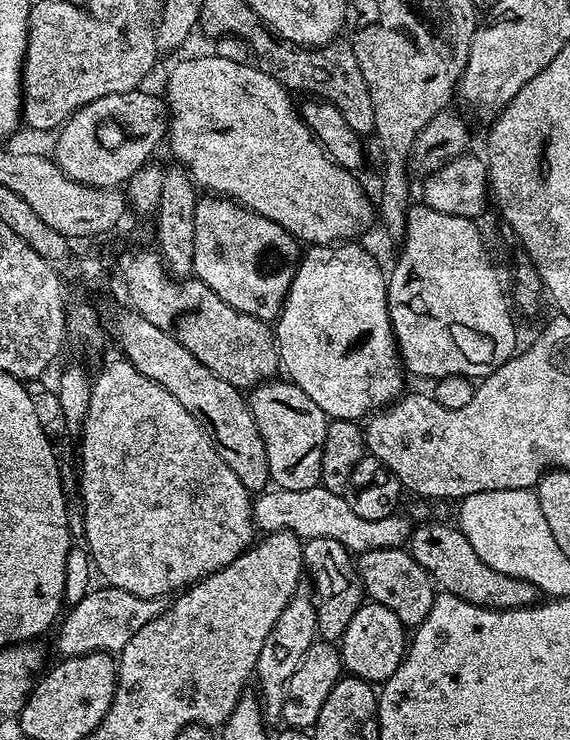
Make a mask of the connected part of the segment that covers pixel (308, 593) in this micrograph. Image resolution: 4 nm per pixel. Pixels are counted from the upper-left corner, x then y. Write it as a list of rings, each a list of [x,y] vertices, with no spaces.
[[[302,580],[296,586],[295,594],[286,604],[285,610],[278,616],[270,634],[266,634],[266,642],[262,642],[262,654],[258,654],[255,683],[260,683],[258,699],[264,713],[265,721],[275,721],[280,715],[281,706],[287,696],[290,678],[298,670],[298,665],[305,657],[306,650],[315,643],[318,636],[317,612],[314,589],[309,581]]]

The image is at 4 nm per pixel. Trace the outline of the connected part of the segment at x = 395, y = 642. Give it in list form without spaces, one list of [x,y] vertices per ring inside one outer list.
[[[365,602],[356,611],[354,618],[350,618],[350,626],[346,626],[338,647],[343,667],[351,675],[369,682],[383,682],[389,680],[404,661],[406,625],[400,621],[398,614],[394,614],[394,610],[375,602]]]

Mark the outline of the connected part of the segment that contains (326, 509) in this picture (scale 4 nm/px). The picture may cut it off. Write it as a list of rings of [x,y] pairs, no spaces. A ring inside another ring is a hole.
[[[323,486],[310,490],[286,490],[273,487],[264,490],[255,497],[252,505],[252,519],[261,533],[293,532],[304,540],[314,538],[334,538],[342,542],[342,546],[353,554],[369,552],[378,548],[399,548],[409,539],[410,524],[399,520],[399,515],[393,514],[386,518],[358,518],[354,510],[350,510],[344,496],[334,494]]]

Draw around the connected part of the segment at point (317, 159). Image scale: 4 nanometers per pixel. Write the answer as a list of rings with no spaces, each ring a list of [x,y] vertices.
[[[192,56],[189,60],[180,60],[168,72],[168,94],[166,101],[168,106],[168,130],[166,146],[172,151],[171,158],[177,165],[183,165],[185,171],[192,177],[192,181],[205,193],[215,194],[236,201],[237,204],[248,208],[251,212],[262,214],[262,218],[270,218],[270,222],[278,222],[288,233],[296,237],[297,241],[305,245],[330,244],[333,242],[348,242],[356,236],[368,224],[368,219],[373,219],[374,204],[368,201],[368,196],[364,193],[364,188],[355,180],[353,173],[347,168],[338,166],[328,157],[324,147],[316,141],[316,137],[304,125],[304,120],[300,117],[297,105],[292,105],[293,97],[289,89],[270,78],[262,69],[257,68],[255,63],[243,64],[240,60],[231,60],[228,56]]]

